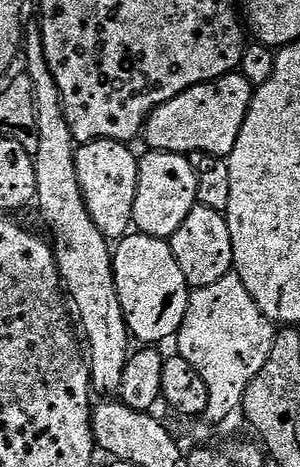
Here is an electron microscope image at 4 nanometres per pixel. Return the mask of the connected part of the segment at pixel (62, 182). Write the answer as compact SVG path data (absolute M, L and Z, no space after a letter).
M38 23L26 26L25 57L26 53L25 73L33 79L37 131L41 131L41 143L33 154L37 171L35 201L55 235L53 248L55 261L59 265L59 278L63 281L66 296L77 314L85 338L85 356L91 369L92 386L96 390L115 391L119 388L121 375L125 375L125 363L133 352L133 338L127 330L125 311L121 311L121 299L117 299L113 245L97 227L97 223L93 223L93 215L89 215L89 207L83 198L75 162L77 142L73 139L73 131L69 131L63 110L63 96L45 59L45 43Z

